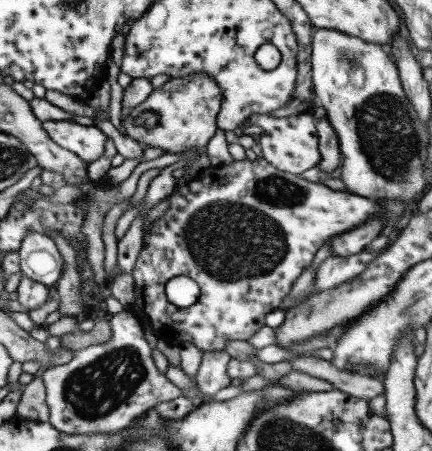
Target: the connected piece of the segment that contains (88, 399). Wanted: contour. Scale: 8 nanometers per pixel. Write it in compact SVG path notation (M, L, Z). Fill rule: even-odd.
M126 309L113 315L110 325L112 335L109 340L74 351L70 362L49 367L42 374L46 404L50 410L48 421L59 432L119 432L142 412L183 393L155 366L139 317Z

